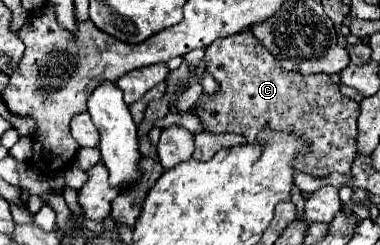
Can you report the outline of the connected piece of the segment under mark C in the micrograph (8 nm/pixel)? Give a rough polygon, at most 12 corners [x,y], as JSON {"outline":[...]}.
{"outline":[[250,29],[206,47],[210,133],[310,145],[294,167],[350,175],[360,103],[284,71]]}

